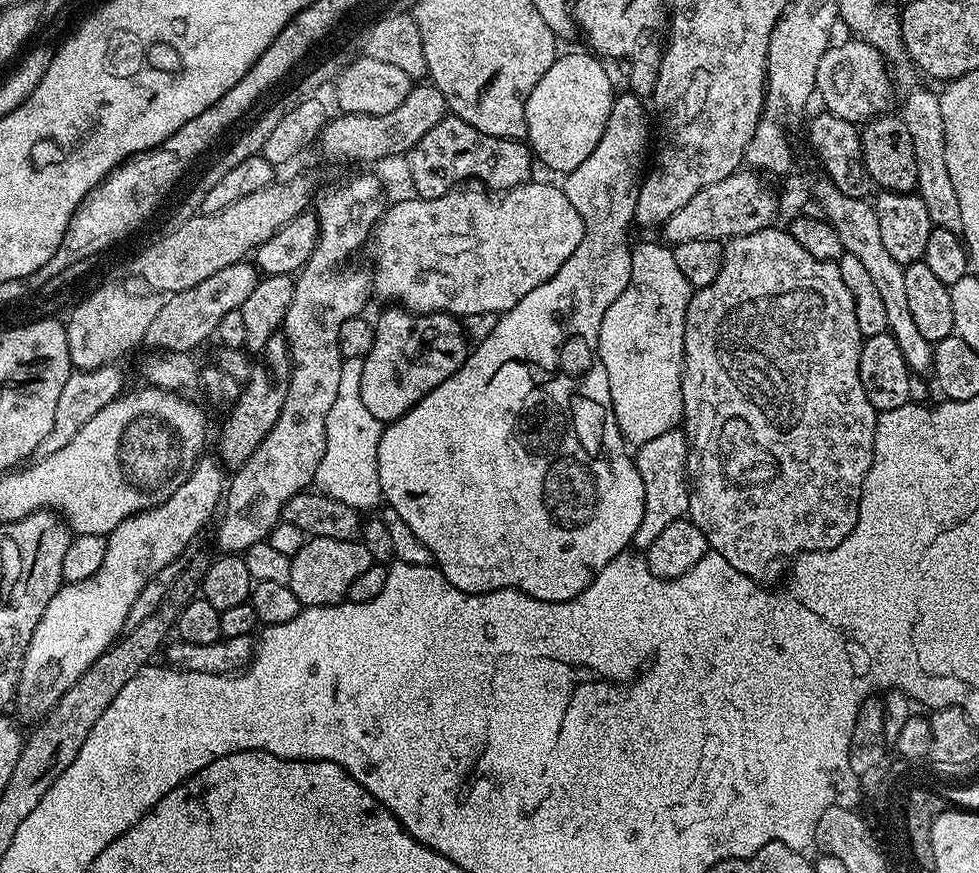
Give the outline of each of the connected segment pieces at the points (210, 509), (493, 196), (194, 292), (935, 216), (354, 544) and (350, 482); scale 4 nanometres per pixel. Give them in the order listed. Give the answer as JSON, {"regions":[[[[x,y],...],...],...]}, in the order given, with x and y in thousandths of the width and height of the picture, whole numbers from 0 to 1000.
{"regions":[[[[217,520],[205,521],[198,538],[190,548],[190,552],[186,552],[186,557],[182,557],[182,561],[178,561],[178,566],[174,566],[174,570],[170,570],[159,582],[129,593],[116,608],[110,611],[108,640],[104,644],[104,649],[100,652],[100,658],[88,662],[88,667],[83,669],[65,669],[59,676],[59,680],[55,680],[55,685],[51,685],[51,694],[47,694],[47,703],[43,703],[43,712],[39,712],[39,717],[31,731],[31,740],[25,750],[25,757],[20,764],[20,775],[16,782],[14,812],[16,811],[15,819],[21,826],[40,827],[44,825],[45,820],[63,800],[63,795],[66,795],[67,790],[80,780],[80,777],[104,748],[124,731],[131,715],[133,694],[137,694],[137,685],[141,685],[145,671],[149,671],[149,667],[154,660],[161,659],[170,647],[178,644],[178,639],[182,639],[182,635],[186,635],[186,630],[190,630],[194,616],[207,611],[208,599],[217,590],[219,590],[218,592],[222,590],[230,564],[231,541],[224,526]]],[[[547,210],[530,211],[516,220],[474,213],[451,227],[420,227],[406,234],[397,233],[378,271],[380,298],[384,301],[384,313],[379,313],[378,325],[383,338],[385,334],[390,342],[396,344],[392,346],[416,353],[418,357],[456,357],[467,364],[497,357],[510,360],[529,351],[541,332],[554,328],[554,323],[566,318],[566,314],[574,309],[574,300],[590,286],[597,267],[594,250],[590,241],[582,236],[582,227],[578,227],[575,214]]],[[[248,297],[223,309],[223,314],[215,314],[215,318],[202,323],[202,328],[194,328],[194,332],[175,336],[164,347],[157,369],[153,369],[153,378],[149,378],[147,384],[147,394],[163,403],[195,404],[196,399],[202,397],[211,385],[216,386],[220,381],[229,361],[244,357],[247,346],[255,341],[259,328],[267,320],[260,301]]],[[[932,101],[923,110],[923,116],[920,117],[919,124],[917,119],[917,131],[921,135],[921,140],[925,140],[925,149],[930,149],[930,163],[934,163],[934,186],[938,186],[938,208],[936,210],[936,220],[942,227],[942,231],[946,235],[946,242],[950,245],[950,254],[953,259],[962,263],[970,263],[971,266],[983,267],[983,239],[979,233],[979,222],[974,219],[974,208],[970,208],[970,195],[966,195],[966,149],[962,140],[962,121],[960,120],[959,109],[954,104],[951,105],[948,101]]],[[[345,616],[312,617],[312,623],[296,637],[296,676],[312,696],[328,696],[334,692],[348,691],[354,684],[358,669],[362,662],[378,653],[382,646],[378,639],[378,630],[368,622],[367,617],[346,619]]],[[[358,410],[349,419],[349,434],[345,438],[345,452],[341,465],[333,474],[333,515],[329,529],[325,529],[322,558],[332,568],[365,584],[387,583],[390,577],[388,549],[386,548],[386,506],[390,502],[393,487],[370,462],[371,412]]]]}

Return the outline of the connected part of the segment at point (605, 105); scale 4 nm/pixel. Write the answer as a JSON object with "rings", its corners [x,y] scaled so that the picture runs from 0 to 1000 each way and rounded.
{"rings":[[[597,60],[569,63],[562,80],[554,85],[550,99],[541,103],[541,112],[537,117],[537,160],[544,180],[571,199],[590,195],[590,190],[607,176],[607,167],[611,167],[611,158],[615,158],[619,149],[625,125],[625,92],[613,74],[616,72],[608,63]]]}

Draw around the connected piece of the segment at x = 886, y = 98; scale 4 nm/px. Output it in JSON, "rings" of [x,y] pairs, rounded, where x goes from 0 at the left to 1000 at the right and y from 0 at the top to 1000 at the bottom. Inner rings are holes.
{"rings":[[[866,44],[863,50],[851,49],[840,62],[840,71],[836,71],[836,115],[845,127],[869,142],[878,144],[893,133],[904,132],[910,125],[907,123],[911,119],[911,101],[913,92],[903,63],[884,46]]]}

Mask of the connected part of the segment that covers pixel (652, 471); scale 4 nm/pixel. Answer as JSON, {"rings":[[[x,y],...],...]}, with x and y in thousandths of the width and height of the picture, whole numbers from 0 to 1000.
{"rings":[[[694,489],[685,490],[680,497],[672,497],[672,502],[664,502],[664,506],[653,510],[649,514],[648,526],[652,543],[656,543],[658,558],[656,598],[652,598],[648,623],[654,630],[661,630],[664,621],[668,621],[668,616],[672,616],[672,612],[676,612],[684,598],[704,590],[703,501]]]}

